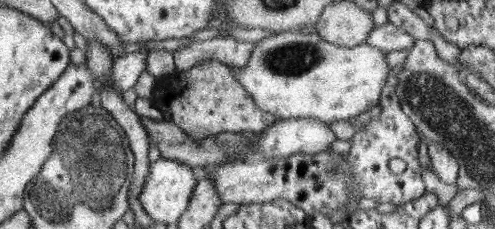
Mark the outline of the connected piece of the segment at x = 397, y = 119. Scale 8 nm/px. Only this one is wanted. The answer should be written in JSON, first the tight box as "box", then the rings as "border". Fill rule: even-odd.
{"box":[343,75,425,206],"border":[[[390,75],[387,78],[385,92],[381,95],[379,107],[381,111],[363,127],[363,131],[357,131],[351,139],[349,152],[343,154],[343,161],[353,169],[353,180],[349,180],[349,189],[357,191],[362,197],[374,199],[378,203],[393,203],[400,206],[416,200],[425,194],[422,168],[419,166],[419,133],[405,112],[401,109],[399,97],[395,93],[397,77]],[[390,159],[403,159],[407,163],[406,169],[399,173],[393,173],[389,167]]]}

